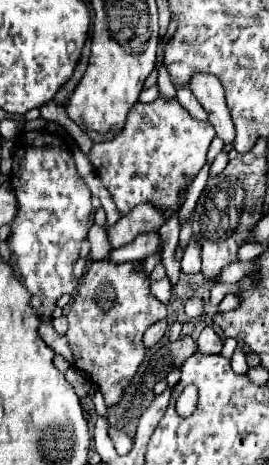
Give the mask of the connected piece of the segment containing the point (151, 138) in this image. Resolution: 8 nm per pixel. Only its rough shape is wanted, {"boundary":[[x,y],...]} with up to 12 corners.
{"boundary":[[176,98],[136,102],[90,162],[120,214],[170,218],[216,132]]}

